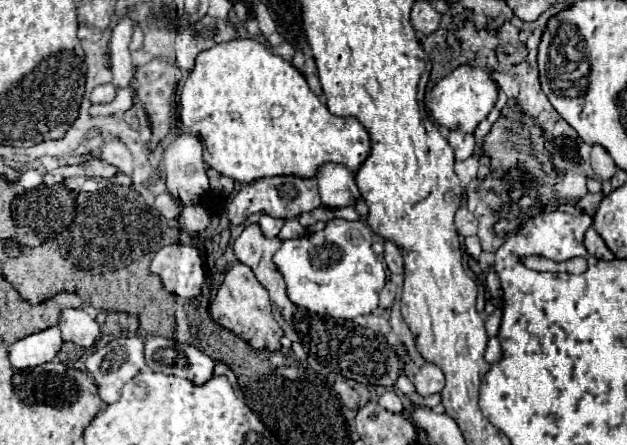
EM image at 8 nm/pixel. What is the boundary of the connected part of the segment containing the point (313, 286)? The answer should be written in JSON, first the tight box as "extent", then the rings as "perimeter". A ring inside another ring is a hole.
{"extent":[272,218,386,320],"perimeter":[[[334,218],[324,230],[282,242],[272,262],[284,276],[286,294],[296,304],[320,316],[352,320],[378,308],[378,294],[386,283],[386,268],[372,252],[372,230],[366,222]]]}

